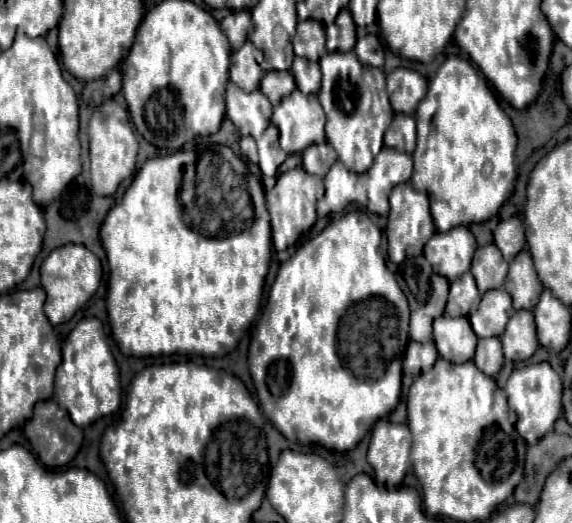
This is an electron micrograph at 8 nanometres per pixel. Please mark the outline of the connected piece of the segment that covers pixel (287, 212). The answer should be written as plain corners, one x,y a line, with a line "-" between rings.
295,168
295,170
281,174
272,190
265,190
261,180
252,174
248,175
247,181
250,196
251,188
255,188
255,186
263,188
263,198
265,198
266,209
270,217
272,251
287,250
289,246
293,246
299,240
299,236
309,232
309,228
315,224
317,219
316,199
324,196
320,178
303,172
303,168

